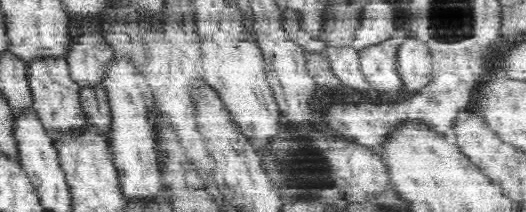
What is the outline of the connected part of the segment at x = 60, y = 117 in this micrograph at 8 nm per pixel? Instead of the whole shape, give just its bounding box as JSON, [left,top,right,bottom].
[28,59,89,140]

